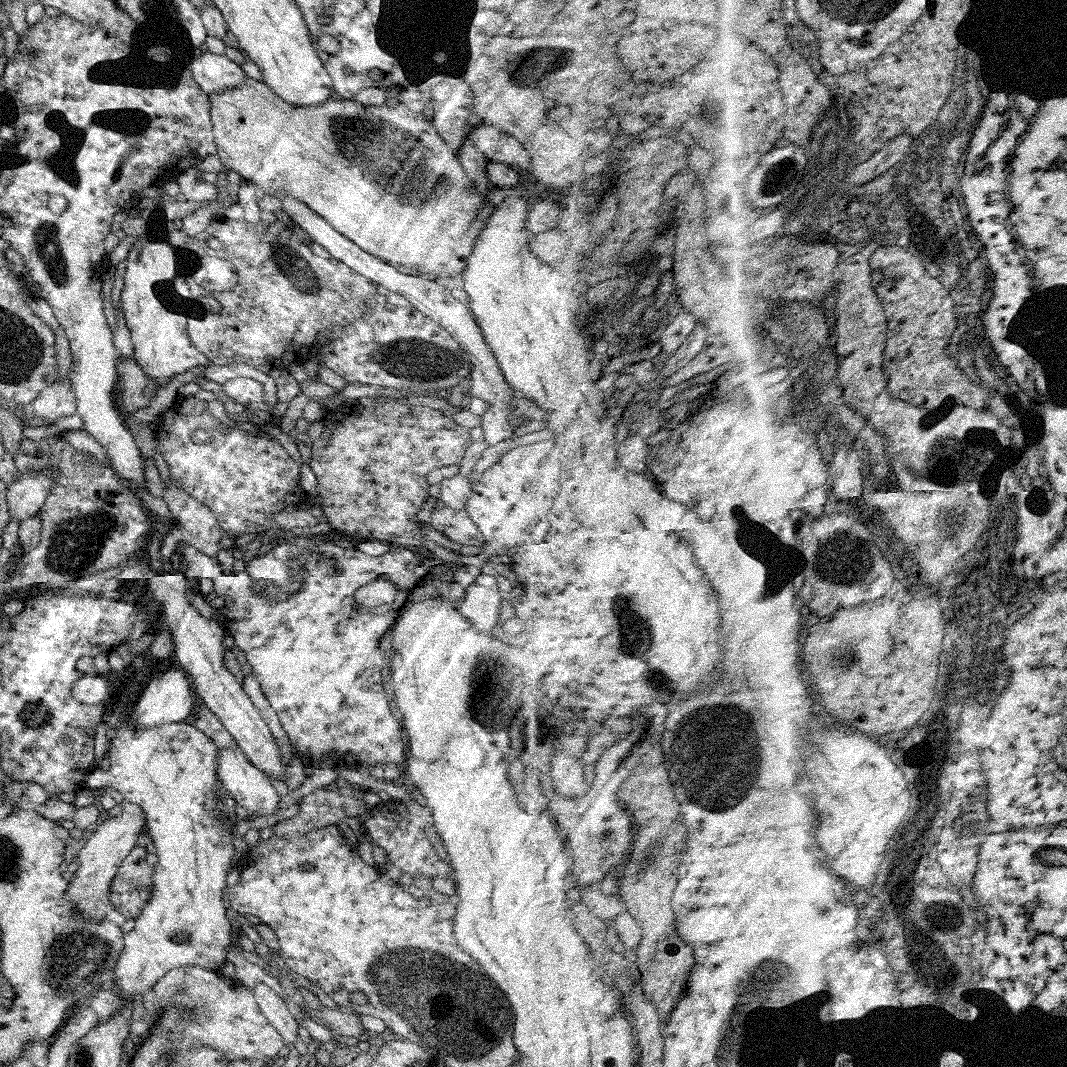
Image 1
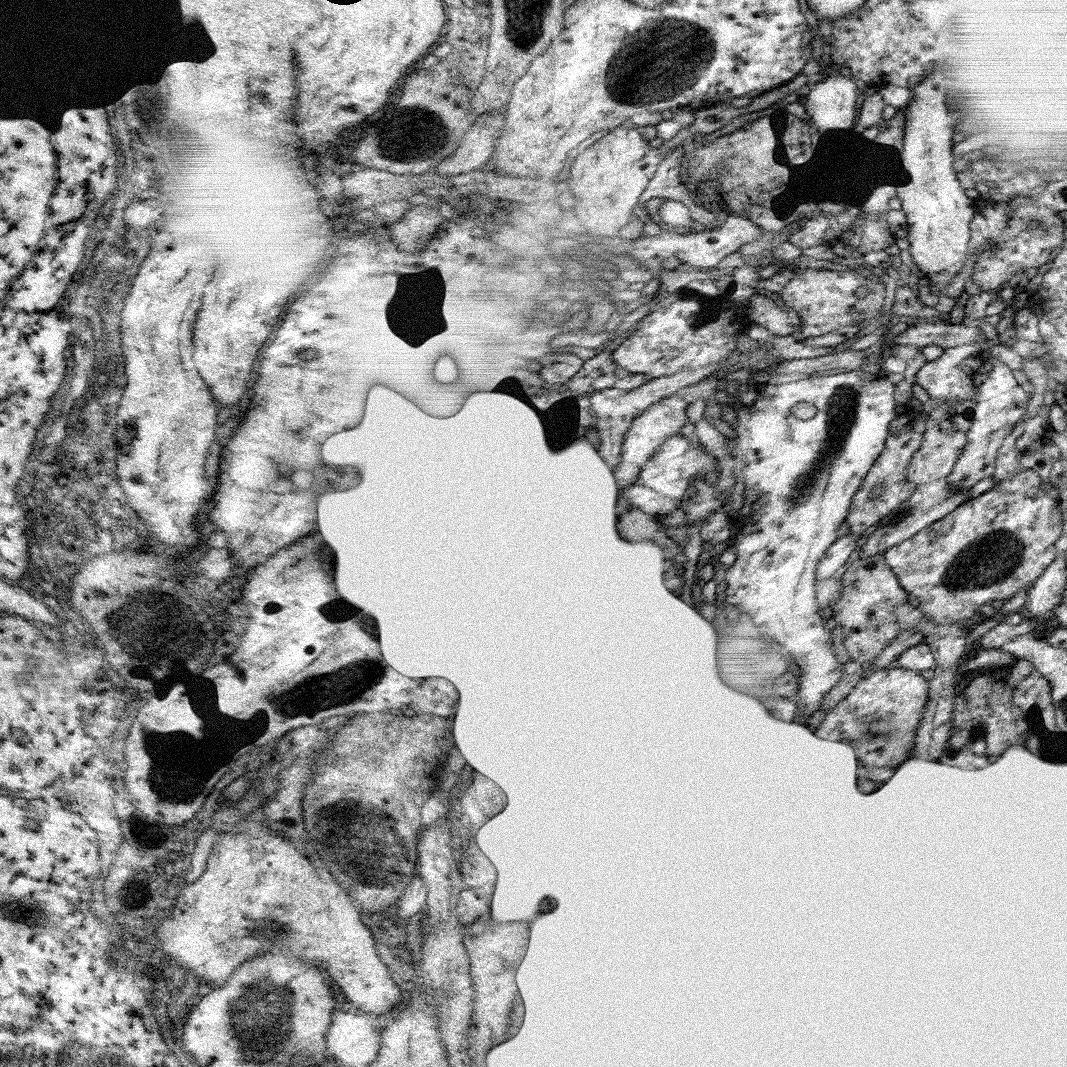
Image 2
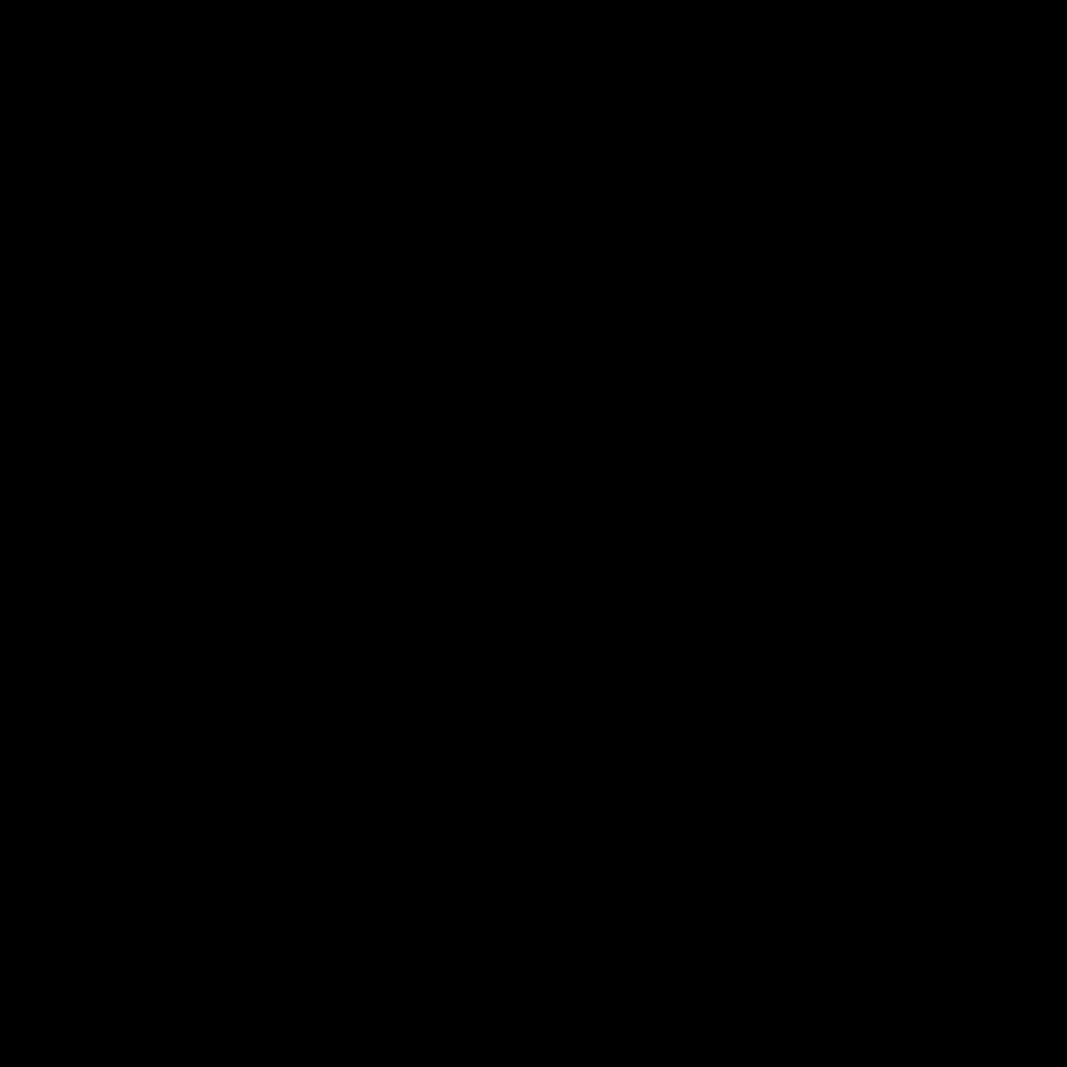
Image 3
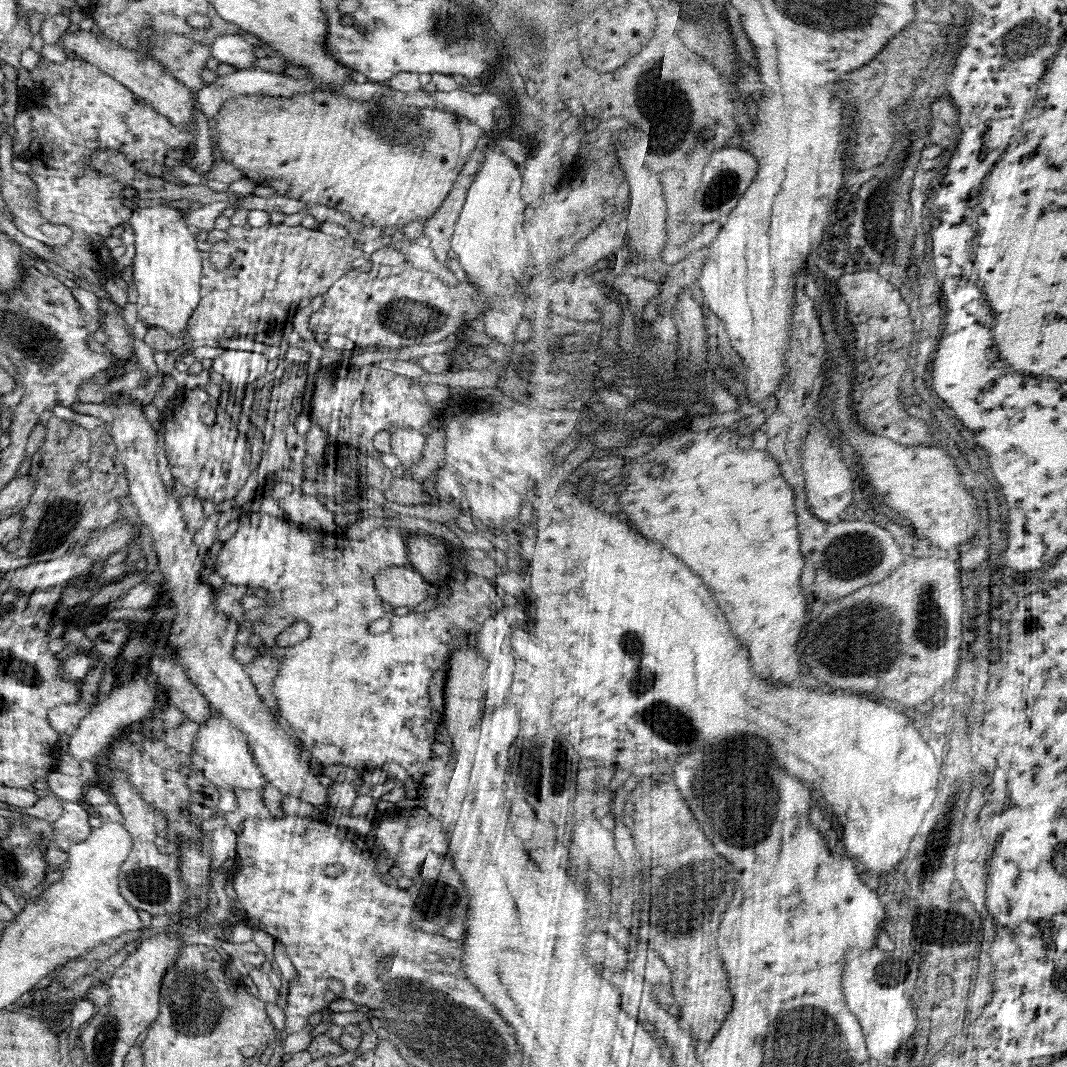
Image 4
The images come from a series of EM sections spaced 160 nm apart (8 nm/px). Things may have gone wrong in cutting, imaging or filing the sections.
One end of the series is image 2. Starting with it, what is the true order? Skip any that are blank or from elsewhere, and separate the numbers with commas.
2, 4, 1

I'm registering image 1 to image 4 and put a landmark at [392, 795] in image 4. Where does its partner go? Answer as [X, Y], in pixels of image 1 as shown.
[373, 785]

